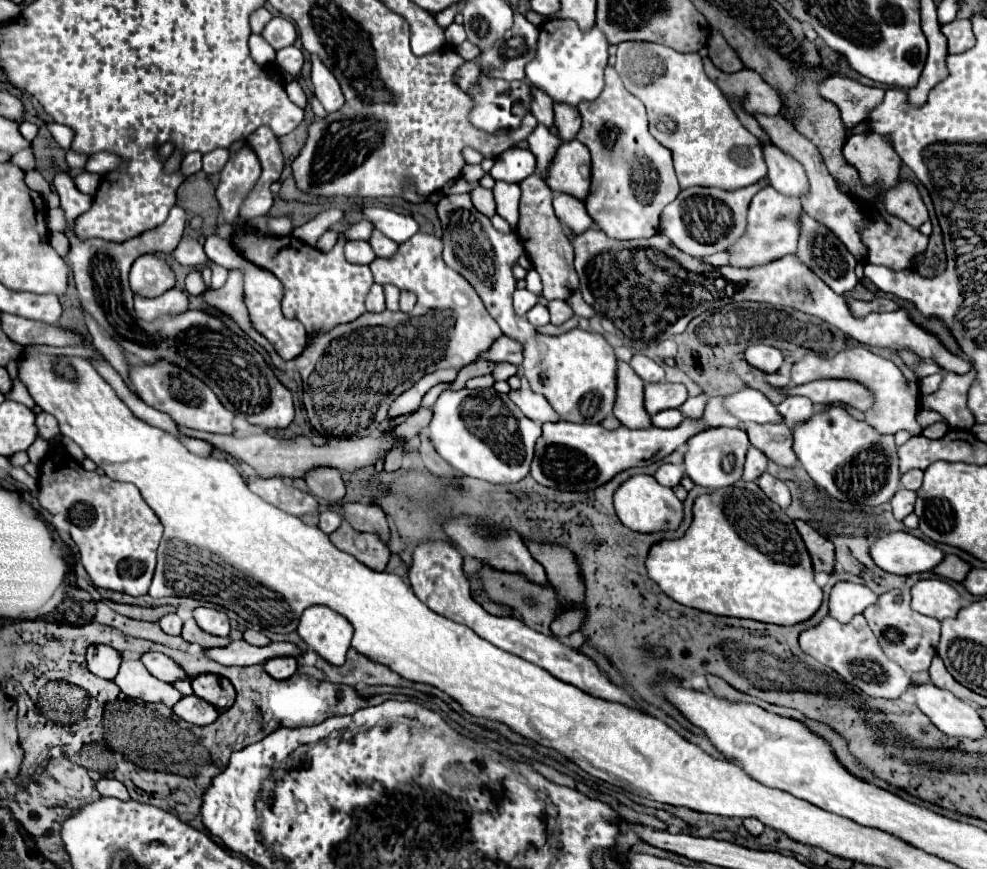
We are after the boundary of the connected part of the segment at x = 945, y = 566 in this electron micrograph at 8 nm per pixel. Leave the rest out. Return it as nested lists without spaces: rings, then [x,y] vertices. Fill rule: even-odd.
[[[947,555],[935,569],[933,569],[933,573],[937,573],[937,575],[941,575],[941,577],[947,577],[947,579],[951,579],[951,581],[963,581],[967,575],[967,571],[969,571],[971,567],[963,561],[963,559],[959,559],[959,557],[955,557],[955,555]]]

